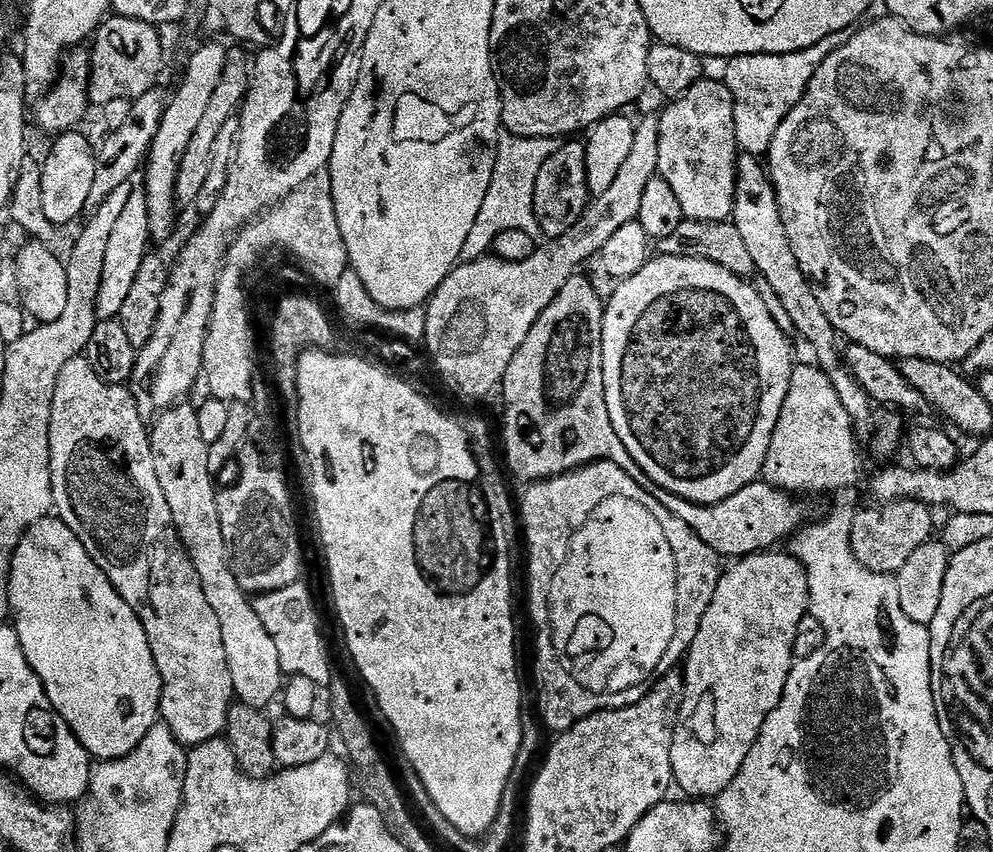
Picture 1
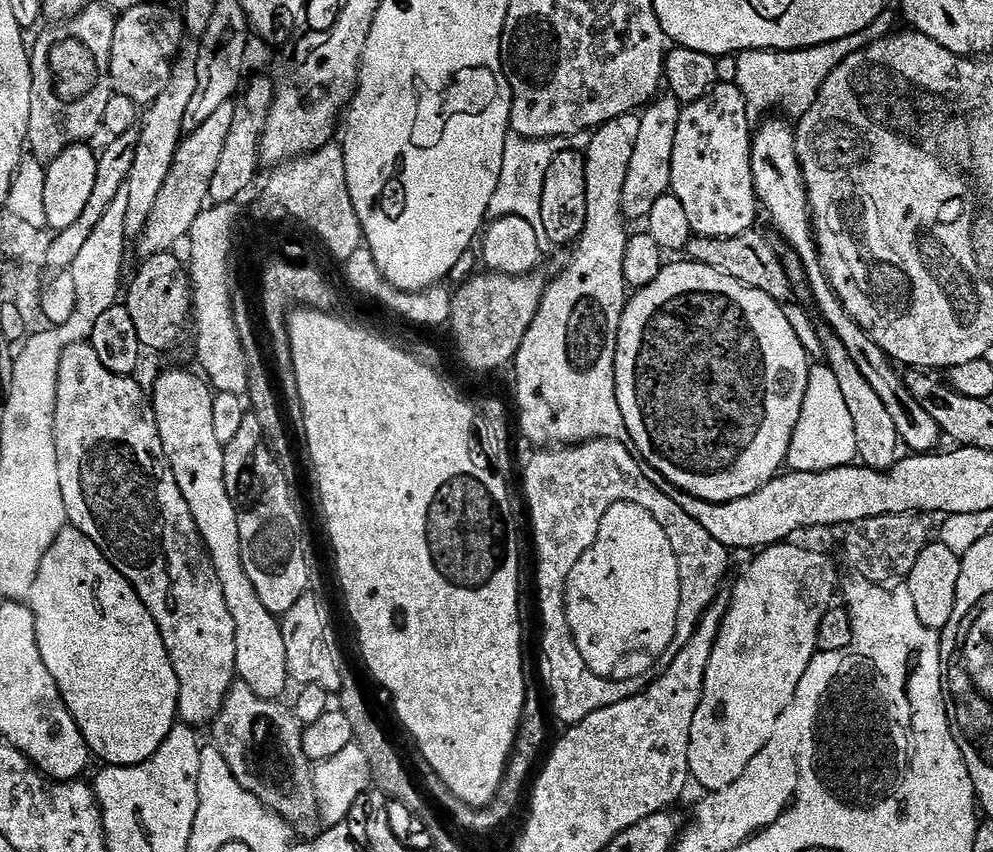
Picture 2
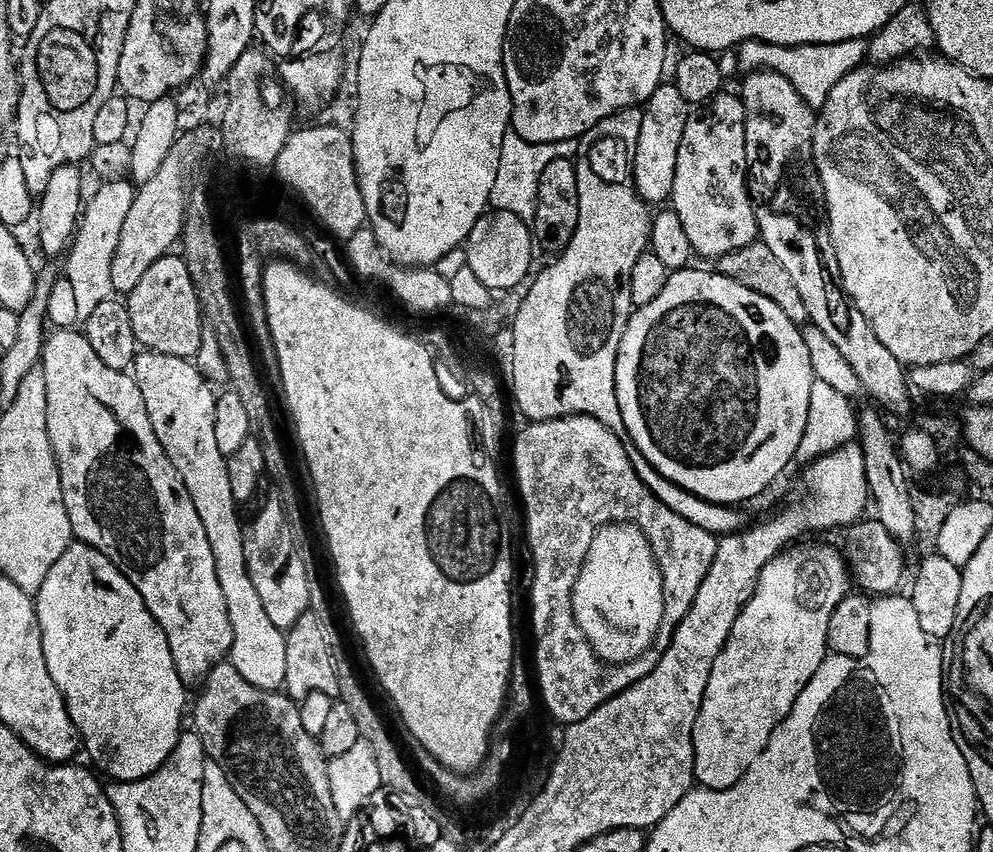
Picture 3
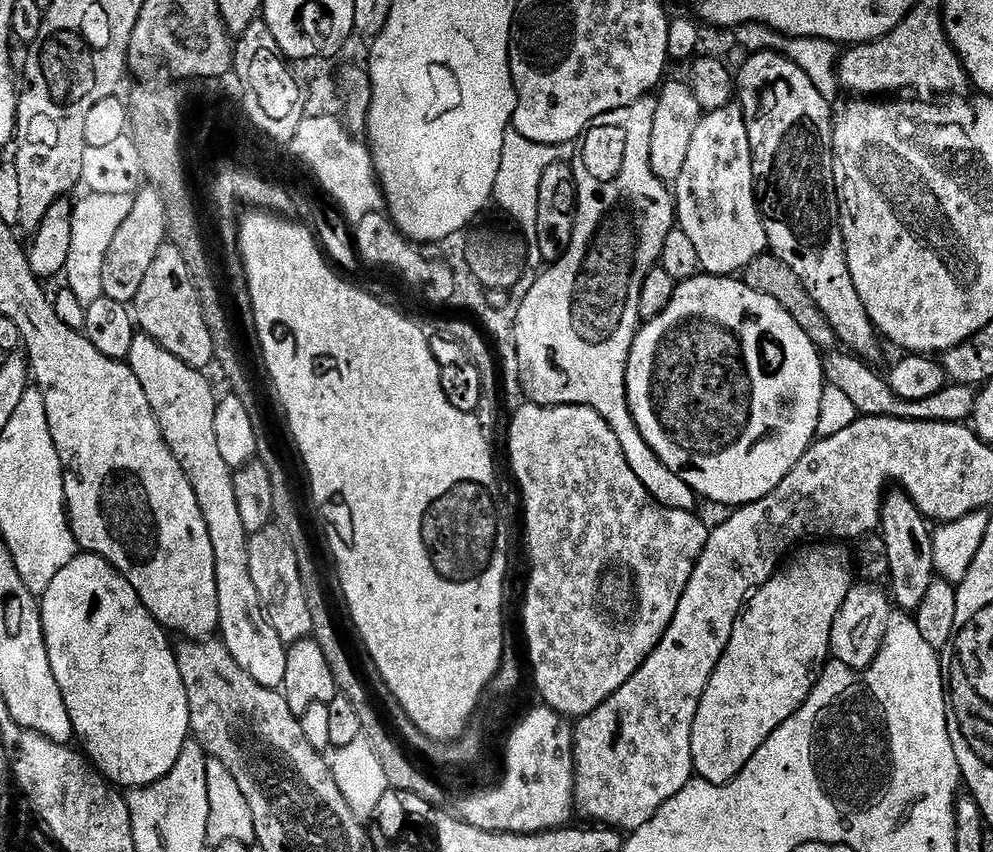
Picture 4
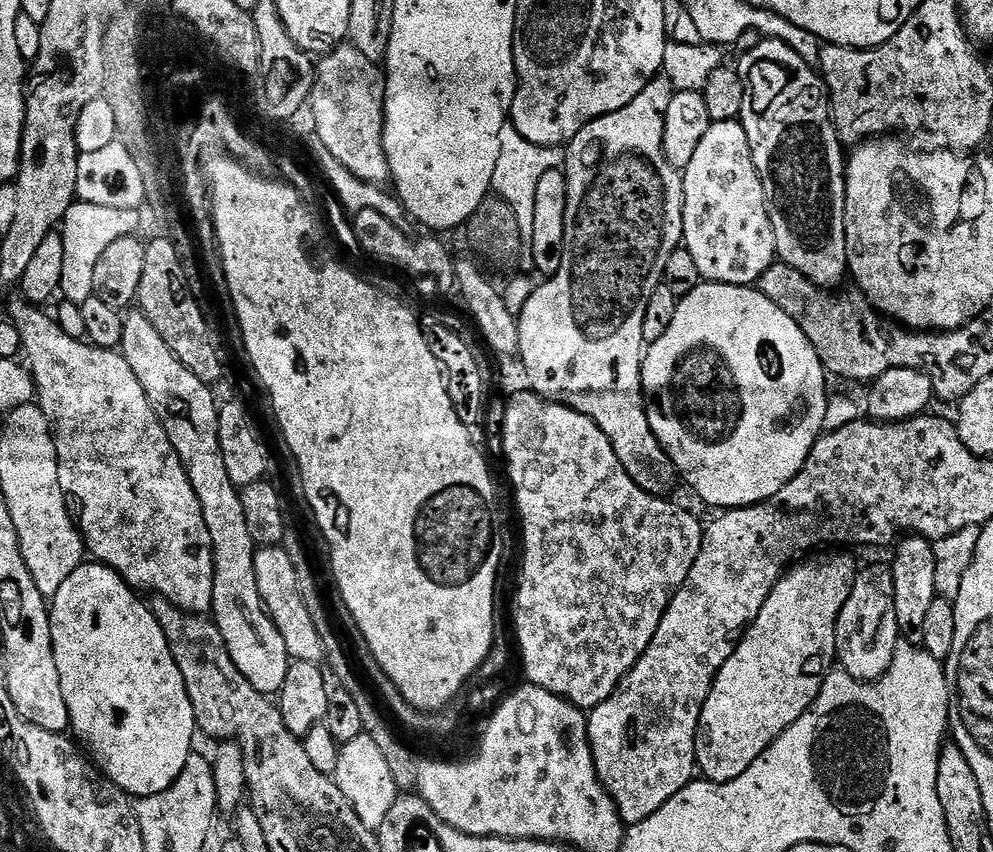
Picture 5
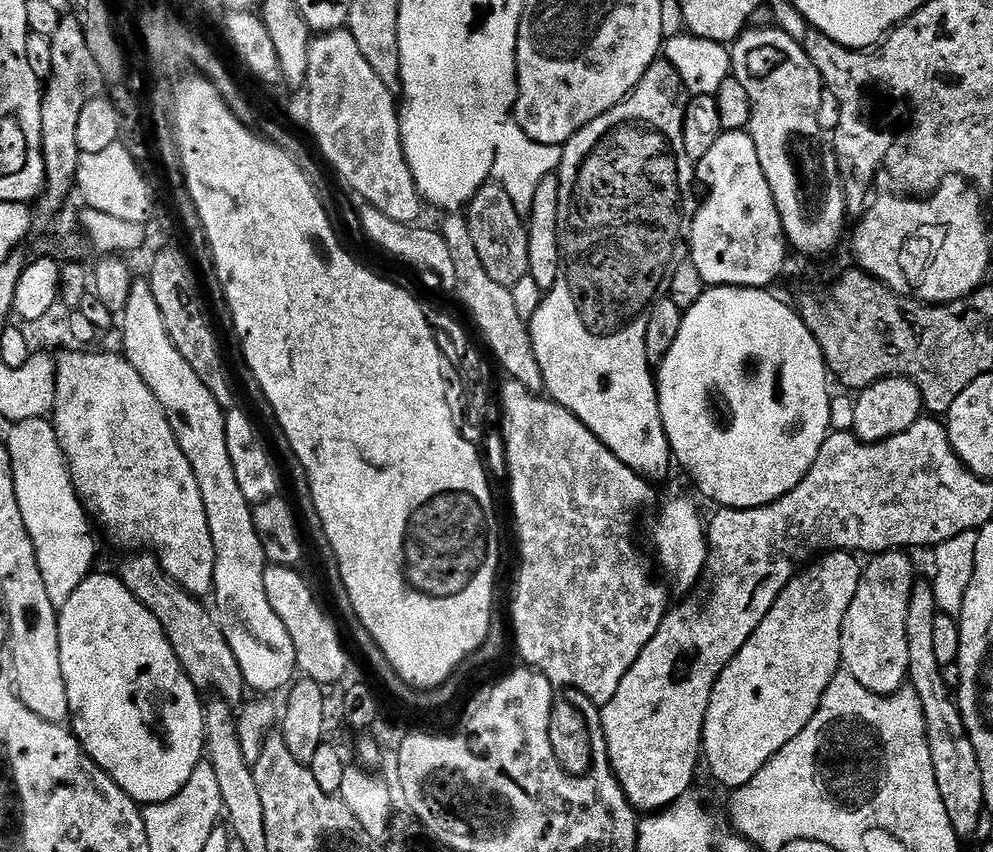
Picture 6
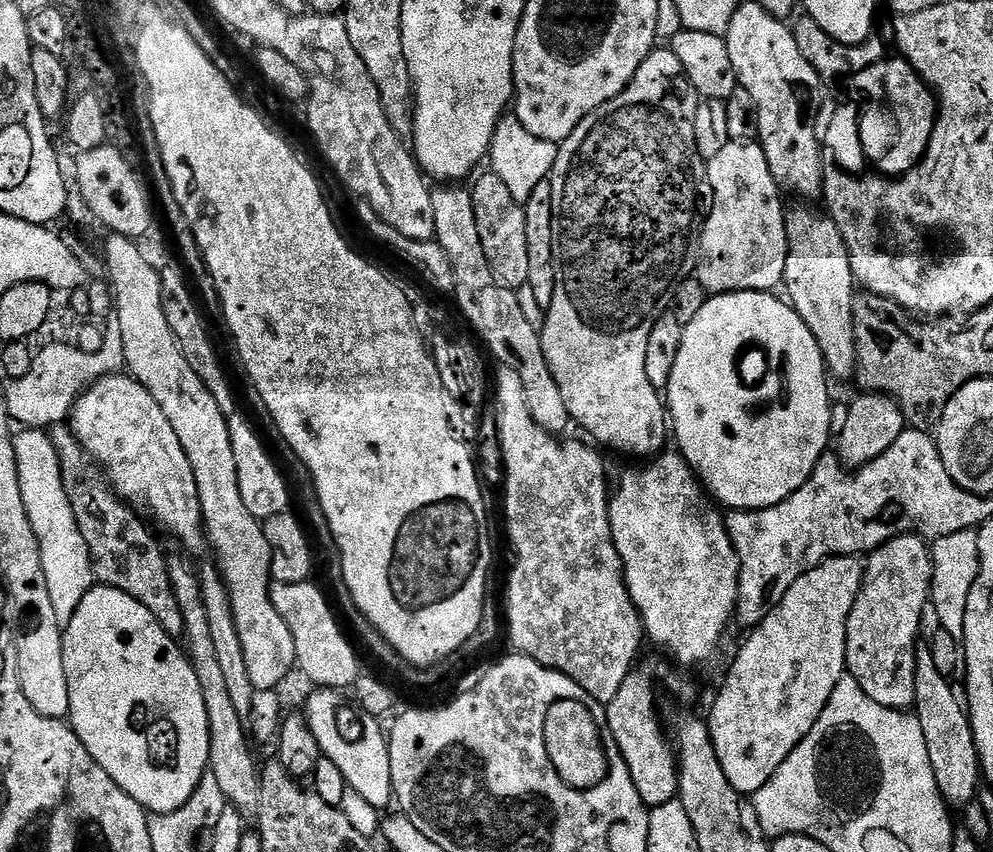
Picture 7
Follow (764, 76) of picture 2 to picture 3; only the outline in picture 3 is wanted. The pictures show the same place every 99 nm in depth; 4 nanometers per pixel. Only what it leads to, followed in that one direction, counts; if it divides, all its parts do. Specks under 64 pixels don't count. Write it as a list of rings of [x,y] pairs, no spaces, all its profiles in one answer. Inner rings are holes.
[[[747,40],[738,49],[740,71],[744,74],[754,72],[777,72],[814,110],[826,106],[828,95],[846,74],[861,67],[868,60],[868,40],[847,40],[837,44],[799,44],[796,48],[781,44],[767,44],[761,40]]]

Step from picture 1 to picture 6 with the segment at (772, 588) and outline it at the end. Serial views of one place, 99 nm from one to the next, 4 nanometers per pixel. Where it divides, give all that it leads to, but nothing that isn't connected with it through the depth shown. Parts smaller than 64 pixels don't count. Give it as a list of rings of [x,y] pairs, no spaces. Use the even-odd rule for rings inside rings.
[[[833,550],[793,576],[774,602],[770,614],[762,618],[762,626],[750,634],[746,646],[742,646],[726,670],[722,670],[706,710],[702,760],[705,765],[708,763],[713,778],[725,784],[728,790],[746,786],[746,782],[750,782],[782,746],[794,742],[794,738],[810,726],[810,718],[814,718],[830,682],[841,671],[842,622],[850,602],[854,602],[854,594],[858,594],[862,571],[861,561],[856,560],[859,559],[853,553]]]

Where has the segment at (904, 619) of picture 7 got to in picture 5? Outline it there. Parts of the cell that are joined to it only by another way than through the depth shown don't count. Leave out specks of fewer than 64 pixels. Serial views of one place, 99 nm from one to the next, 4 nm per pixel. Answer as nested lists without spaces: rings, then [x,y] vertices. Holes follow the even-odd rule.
[[[887,563],[861,567],[856,573],[854,590],[838,614],[836,627],[836,655],[839,667],[856,680],[871,682],[879,680],[892,665],[894,650],[901,643],[898,618],[894,604],[894,578]]]

